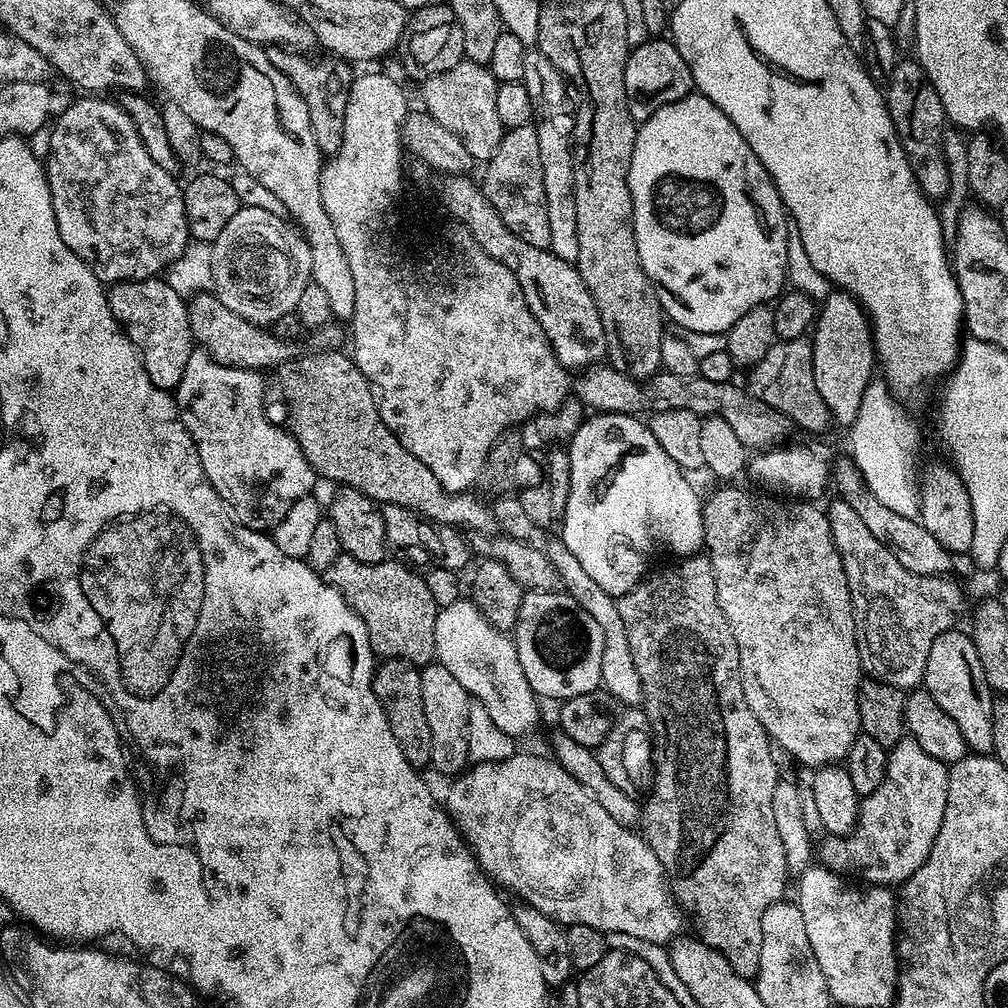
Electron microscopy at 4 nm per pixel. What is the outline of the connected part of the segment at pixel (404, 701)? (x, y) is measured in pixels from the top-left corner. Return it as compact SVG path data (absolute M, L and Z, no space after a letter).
M381 659L372 674L372 689L384 707L386 722L390 722L390 731L394 733L394 738L398 738L402 754L406 754L406 762L410 762L417 770L424 770L424 767L427 769L432 763L432 743L426 709L422 706L420 668L405 660Z

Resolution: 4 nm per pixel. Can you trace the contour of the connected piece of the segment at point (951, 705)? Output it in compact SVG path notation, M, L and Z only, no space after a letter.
M960 631L943 632L934 638L934 646L930 646L930 655L926 658L922 688L934 702L938 702L938 706L942 706L942 710L946 710L946 714L950 714L950 718L954 718L969 749L976 754L988 754L994 746L994 693L986 682L982 662L978 662L978 650L974 650L971 635Z

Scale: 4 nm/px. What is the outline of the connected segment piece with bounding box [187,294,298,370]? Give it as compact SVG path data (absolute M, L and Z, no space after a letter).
M201 294L187 301L188 317L192 339L203 351L209 352L219 364L231 368L264 368L275 369L288 363L297 355L295 343L280 340L267 327L242 318L242 314L234 314L234 310L222 306L222 302L212 294Z

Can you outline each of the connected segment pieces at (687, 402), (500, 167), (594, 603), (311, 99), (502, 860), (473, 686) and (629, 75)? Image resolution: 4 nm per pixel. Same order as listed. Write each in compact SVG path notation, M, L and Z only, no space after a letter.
M601 362L591 368L583 369L576 380L575 395L589 409L601 412L621 412L627 416L636 416L644 407L652 408L653 413L666 410L690 410L698 417L721 416L730 424L731 429L738 434L739 441L748 450L767 450L785 443L784 440L794 425L790 417L774 410L766 402L757 400L751 391L742 389L736 382L723 384L722 382L706 382L700 375L691 380L678 378L678 374L666 371L656 373L654 379L648 383L632 380L622 374L617 368Z
M532 124L509 128L504 133L502 142L498 142L498 150L483 165L484 180L482 187L486 198L490 198L490 206L498 210L498 218L522 238L522 242L530 242L530 246L551 249L550 218L546 218L546 186L542 186L542 158L538 155L538 134Z
M553 538L546 544L546 551L550 562L554 562L554 570L558 570L560 583L566 589L568 595L598 622L599 629L602 630L602 674L600 682L603 691L612 697L613 701L624 706L640 706L644 702L644 691L638 678L638 668L634 666L634 654L630 654L630 638L626 638L626 625L622 623L622 614L618 614L616 605L617 597L606 594L590 574L586 574L586 569L578 563L578 558L570 554L570 550L563 540Z
M272 46L267 49L267 53L270 62L274 62L274 66L286 74L288 81L298 90L302 102L306 102L306 114L310 114L310 130L314 130L314 142L318 142L321 153L325 157L334 155L342 146L346 102L354 79L353 65L339 58L311 60L311 55L294 52L290 48Z
M524 750L517 751L516 755L499 760L498 762L486 762L485 764L473 763L471 767L460 773L451 781L448 788L448 804L446 800L446 811L449 820L456 825L464 838L464 843L472 850L477 864L484 871L489 880L495 882L501 889L512 888L512 892L523 903L534 906L534 910L542 910L551 920L557 920L565 926L569 924L581 924L582 926L594 926L594 930L603 932L621 932L630 934L633 938L642 938L645 942L654 942L665 946L671 945L681 935L684 928L685 913L679 904L672 898L664 875L664 868L658 862L654 850L645 842L643 835L637 834L631 828L618 826L594 798L590 798L587 790L579 784L566 770L562 770L555 759L544 756L527 756Z
M461 598L450 602L450 606L440 608L436 614L436 621L434 622L434 646L436 647L435 659L442 666L446 666L446 670L450 674L454 674L454 678L460 683L464 691L468 693L469 697L475 698L478 703L486 710L486 714L490 714L490 718L494 718L494 726L498 726L507 736L513 738L520 738L523 732L532 732L536 728L536 723L540 720L540 708L536 705L536 696L532 693L532 688L528 685L528 676L524 673L524 668L520 665L520 652L516 649L516 644L511 640L511 635L508 632L499 632L491 622L484 617L482 610L478 610L478 606L470 598Z
M649 38L643 44L635 45L628 53L624 77L628 109L637 122L650 118L650 114L664 104L678 102L694 92L690 66L686 66L682 54L678 54L675 44L668 38Z

